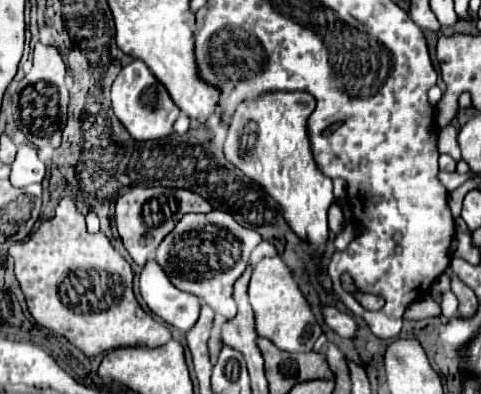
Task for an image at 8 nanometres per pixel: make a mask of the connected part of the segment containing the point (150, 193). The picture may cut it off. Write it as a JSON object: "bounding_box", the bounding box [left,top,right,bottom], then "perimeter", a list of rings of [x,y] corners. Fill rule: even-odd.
{"bounding_box":[116,186,212,266],"perimeter":[[[138,186],[138,188],[130,188],[128,192],[124,192],[118,202],[116,202],[116,226],[118,232],[122,236],[122,242],[126,246],[126,250],[130,252],[132,260],[138,266],[146,264],[146,258],[150,258],[156,248],[160,246],[160,242],[164,240],[164,236],[178,224],[180,216],[184,216],[186,212],[210,212],[212,204],[190,192],[184,188],[164,188],[164,186]]]}

